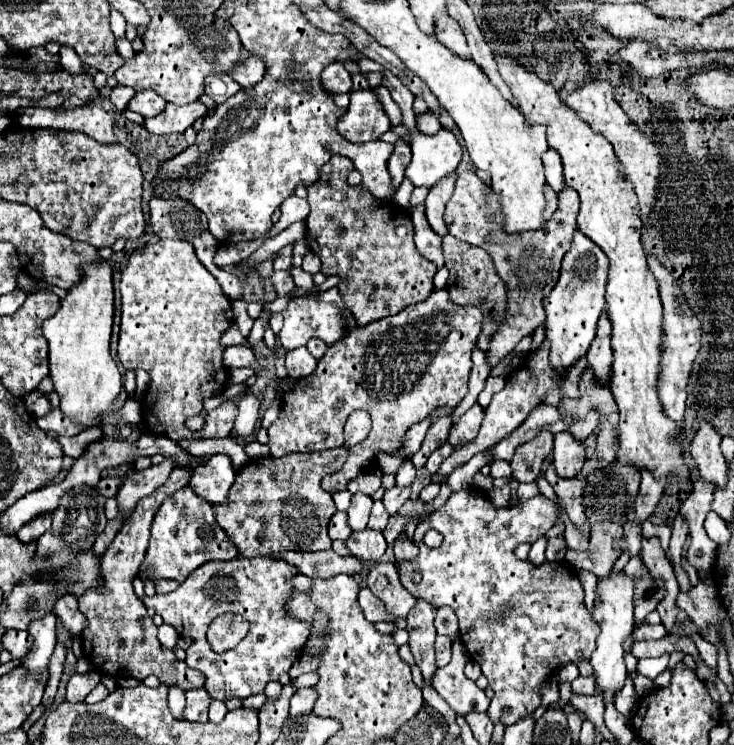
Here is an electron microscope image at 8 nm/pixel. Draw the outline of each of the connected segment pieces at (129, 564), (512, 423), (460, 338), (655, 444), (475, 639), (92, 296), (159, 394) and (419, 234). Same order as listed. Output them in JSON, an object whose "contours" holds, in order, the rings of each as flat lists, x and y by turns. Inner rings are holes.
{"contours":[[[174,468,164,486,150,494,148,498,142,498,136,506,136,510,130,514,130,518,124,522,120,532,116,534,114,542,108,546,106,554,100,560,100,574,102,584,100,588,90,588,86,594,78,598,80,612,88,618,88,626,82,632,82,650,84,658,92,664,92,670,100,676,112,676,112,678,126,678,132,676,136,680,144,680,146,676,154,674,162,684,166,686,180,686,182,690,202,688,204,686,204,674,198,670,192,670,185,661,179,661,172,649,164,648,156,638,156,624,146,614,146,606,138,600,132,588,132,580,138,576,140,564,146,554,148,538,150,538,150,524,154,514,158,512,160,504,170,498,176,490,184,488,190,480,190,468]],[[544,342,536,354,530,354,526,356,524,364,520,366,520,370,510,376,506,380,506,386,492,396,492,402,490,406,484,410,484,420,482,420,482,426,480,426,480,432,478,436,472,440,472,442,460,442,452,454,440,464,440,470,438,474,440,476,448,476,452,474,456,468,460,468,462,464,466,464,474,454,478,452,484,452,488,448,492,448,494,444,498,444,504,436,508,436,512,430,516,430,524,420,526,416,530,414,532,408,536,408,538,404,550,404,550,406,556,406,560,402,560,398,564,396,570,396,570,398,576,398,578,396,578,378,582,374,582,370,586,368,586,358,582,358,580,362,576,362,564,376,556,376,556,372,550,368,550,362,548,362,548,344],[516,390,516,394,512,392]],[[434,290,424,302,414,304,414,306,408,306,406,310,402,310,402,312,396,314,396,316,388,316,388,318,384,318,384,320,370,322,368,326,356,326,356,330,350,330,344,338,340,338,336,344,332,344,332,346,328,348,328,352,318,360,318,368,316,368,314,374,310,374,308,378,300,378,300,380,296,382,296,386,282,396,280,416,278,416,278,420,268,428,268,436,270,436,270,442,268,442,268,446,270,446,270,456,280,458,280,456,286,456,286,454,292,454,292,452,316,452,316,450,340,448,340,446,346,448,346,442,344,442,344,424,346,424,346,418,348,418,354,410,366,410,366,412,370,414,370,418,372,418,372,430,370,430,368,438,362,440,362,442,356,444,356,446,348,446,348,460,346,460,346,464,340,468,340,472,322,478,322,488,324,488,326,492,334,494,334,492,346,490,348,482,354,480,358,474,370,472,370,470,376,468,376,466,374,466,374,464,376,464,374,460,378,458,380,452,384,452,384,454,396,454,396,452,400,452,400,450,402,450,404,436,406,436,406,432,408,432,408,428,410,428,412,424,422,422,432,410,436,410,436,408,440,408,440,406,456,406,456,404,466,396,466,392,468,392,468,376,470,376,470,368,472,368,472,348,474,348,474,344,476,344,476,340,478,340,478,336,480,336,480,330,482,330,482,312,480,312,480,308,476,308,476,306,458,306,458,304,454,306,454,304,448,300,448,292,446,292,446,290],[338,400,344,402,344,406,342,406,342,410,336,412,336,410,334,410,334,404,336,404]],[[498,58,498,70,516,96,520,104,520,112,528,118,528,124,542,124,546,126,548,146,554,148,562,156,564,164,564,178,566,186,572,186,580,196,580,214,578,214,578,230,588,236,610,260,608,270,608,286,606,286,606,314,612,322,612,352,614,352,614,364,612,364,612,376,610,376,610,392,618,404,620,412,620,424,618,424,618,436,620,446,616,452,616,460,620,464,632,464,638,472,640,470,652,470,656,478,670,476,674,482,688,482,690,480,690,468,684,464,684,428,676,430,676,422,664,414,664,406,660,406,660,398,656,394,656,382,660,376,660,350,664,342,664,326,662,326,662,304,658,296,656,278,648,270,648,260,644,254,644,248,640,244,640,230,642,220,638,216,638,200,632,190,632,184,624,178,624,170,612,150,612,146,604,140,604,136,594,134,590,126,576,116,572,108,566,108,566,104,558,98,558,92,542,82,536,74,526,72,522,66,518,66,510,58]],[[478,488,460,490,454,492,440,510,430,514,430,518,416,528,414,544,420,548,418,558,414,562,398,562,402,586,414,598,434,602,434,606,450,606,456,612,460,620,460,638,468,650,468,656,472,662,480,664,482,674,488,678,490,688,494,690,494,698,488,708,488,716,494,724,502,722,504,726,512,726,518,720,530,716,542,704,542,684,564,664,578,664,582,660,588,660,596,648,600,626,592,620,584,606,584,590,578,576,558,562,554,562,552,570,550,562,534,566,530,562,518,560,514,554,518,544,534,543,544,536,554,526,554,520,556,508,542,494,536,494,536,498,520,504,494,508,486,492],[428,528,434,528,444,536,440,548,428,548,422,542],[416,570,422,576,418,584,412,580,412,574],[502,708,510,708,510,714,504,716]],[[100,260,84,266,84,280,68,290,60,310,42,324,42,334,50,346,50,378,60,396,60,410,80,426,108,416,122,390,118,364,110,356,112,316,112,266,108,260]],[[158,240,156,244,148,244,148,246,140,246,132,252,130,260,128,260,128,266,126,270,122,272,122,280,120,280,120,294,122,294,122,322,120,322,120,342,118,342,118,358,122,362,122,366,126,370,136,370,136,368,142,368,150,374,150,384,140,400,140,406,142,406,142,422,146,424,146,430,154,436,166,436,166,438,172,438,176,442,180,440,202,440,202,438,228,438,232,426,234,426,234,418,238,414,238,408,232,400,224,400,216,410,210,410,206,412,206,426,200,430,200,432,190,432,186,428,186,418,188,416,196,416,204,410,204,400,206,398,214,398,214,396,222,396,222,390,226,388,228,384,228,370,224,366,224,344,220,342,222,334,234,326,234,314,232,314,232,304,228,300,228,296,220,290,220,284,216,282,216,278,204,268,200,266,200,260,196,258,194,254,194,248,190,242,184,242,184,240]],[[416,206,410,212,412,224,414,224,414,242,418,252,428,258,430,262,436,264,436,268,444,266,444,258,442,258,442,238,428,226,426,216,424,216,424,206]]]}

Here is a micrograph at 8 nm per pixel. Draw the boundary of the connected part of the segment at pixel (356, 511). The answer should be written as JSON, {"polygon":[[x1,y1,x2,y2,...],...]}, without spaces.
{"polygon":[[366,494,352,496,352,504,348,508,348,526,354,532,366,528,368,516,370,516,370,508,372,508,372,498,370,496,366,496]]}

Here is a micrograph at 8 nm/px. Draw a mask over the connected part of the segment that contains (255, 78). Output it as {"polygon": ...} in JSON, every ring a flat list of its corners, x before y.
{"polygon":[[254,54,254,56,250,56,248,60,240,62,238,68,236,68,230,76,232,76,242,88,250,88,250,86,258,84,258,82,264,78,264,74,266,74,266,66,264,66,262,58]]}

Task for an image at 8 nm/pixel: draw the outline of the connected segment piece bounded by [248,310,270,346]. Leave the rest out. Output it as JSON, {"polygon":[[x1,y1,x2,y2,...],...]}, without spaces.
{"polygon":[[264,310,264,312,254,320,254,328,252,328,250,336,248,336,248,342,250,342,252,346,256,346,256,344,262,340,264,330,266,330,266,324,268,324,268,318,270,318,270,312]]}

